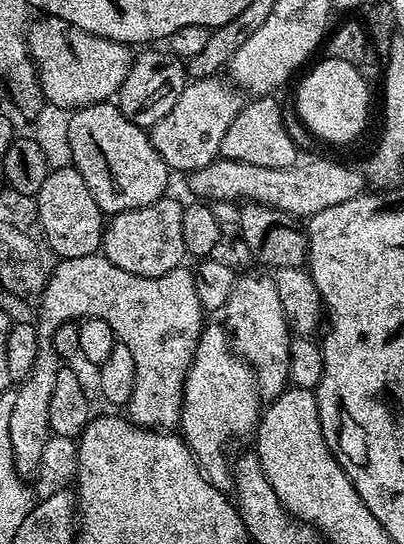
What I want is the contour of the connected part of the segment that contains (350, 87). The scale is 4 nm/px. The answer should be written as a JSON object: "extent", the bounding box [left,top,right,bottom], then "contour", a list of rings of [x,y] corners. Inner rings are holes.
{"extent":[294,58,370,143],"contour":[[[321,58],[322,61],[305,77],[296,91],[294,106],[301,122],[305,124],[317,140],[325,139],[328,143],[352,143],[364,131],[368,123],[368,91],[370,85],[354,69],[354,65],[346,65],[346,61],[337,59]]]}

